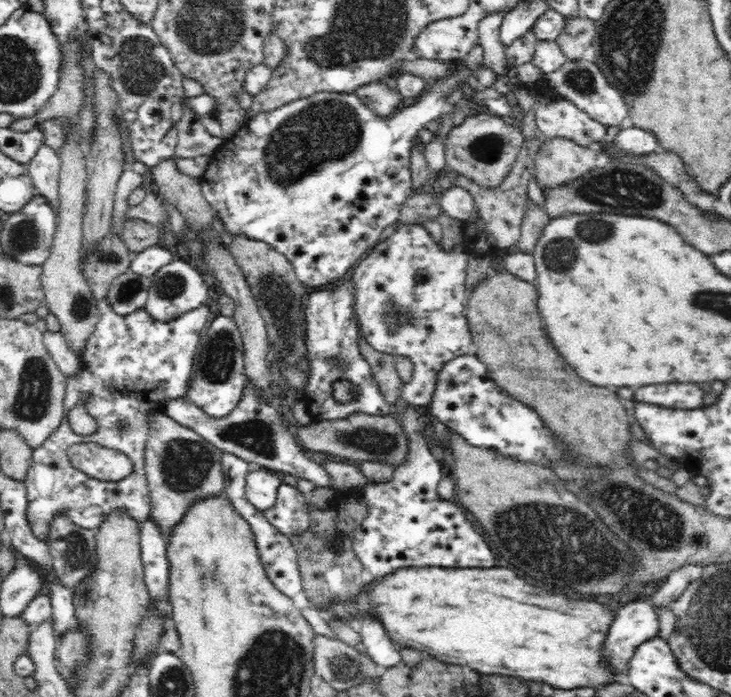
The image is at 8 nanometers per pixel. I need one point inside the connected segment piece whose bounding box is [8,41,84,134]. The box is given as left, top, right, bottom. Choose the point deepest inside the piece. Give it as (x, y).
(65, 102)

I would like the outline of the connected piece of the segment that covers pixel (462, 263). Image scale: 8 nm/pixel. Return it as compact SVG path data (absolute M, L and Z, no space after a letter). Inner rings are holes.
M398 224L384 244L377 244L369 250L351 271L355 286L353 308L359 332L377 352L410 360L412 377L403 385L401 397L412 406L421 407L432 402L438 374L448 362L466 354L476 355L476 344L465 316L468 302L468 278L465 276L469 254L462 244L452 246L452 250L440 245L424 225Z

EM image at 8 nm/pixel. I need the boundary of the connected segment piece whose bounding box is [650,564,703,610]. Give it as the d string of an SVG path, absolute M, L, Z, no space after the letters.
M684 564L679 569L673 570L668 575L668 578L664 579L664 584L661 589L650 598L653 607L657 610L660 606L670 606L670 602L676 596L680 596L680 592L685 589L687 584L700 578L702 571L702 565L694 564Z

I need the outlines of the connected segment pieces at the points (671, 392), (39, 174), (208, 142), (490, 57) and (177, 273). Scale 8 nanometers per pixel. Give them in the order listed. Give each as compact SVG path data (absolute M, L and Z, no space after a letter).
M660 384L660 386L646 386L646 388L634 390L634 396L640 402L684 410L694 410L702 406L704 394L694 384Z
M43 144L38 148L36 156L27 164L27 167L36 195L39 194L50 205L57 219L58 208L60 208L60 191L58 191L60 157L52 150L52 147Z
M182 98L182 112L182 119L176 124L179 134L175 156L180 158L212 157L224 140L210 136L206 132L204 126L198 121L198 116L192 115L185 106L185 98Z
M489 15L479 23L479 42L483 49L483 65L492 68L497 76L507 76L511 70L507 58L506 46L500 38L502 15Z
M179 258L160 268L149 279L151 283L143 309L156 322L169 322L170 319L180 318L182 314L186 314L190 310L196 310L196 308L200 308L207 303L208 290L204 286L202 278L200 278L200 274Z

